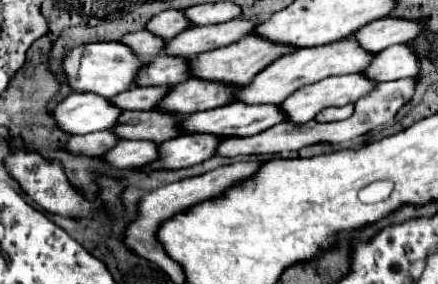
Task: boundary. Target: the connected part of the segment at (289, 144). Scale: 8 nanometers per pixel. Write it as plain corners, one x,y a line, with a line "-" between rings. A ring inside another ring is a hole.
401,78
401,80
393,80
393,82
381,82
379,88
375,88
375,92
363,96
357,100
355,112
351,118
341,120
341,122
317,122
317,120
309,120
305,124
293,124
293,122
283,122
283,124
275,124
275,128
269,128
267,132
259,132
255,136
247,136
247,138
227,138
223,140
223,144
219,144
219,156
247,156
247,154
279,154
279,152
293,152
293,150
301,150
303,146
309,144
317,144
317,142
349,142
357,136
363,136
383,124
387,124
389,120
395,118
395,114
401,110
401,106
405,106
417,88
415,78

